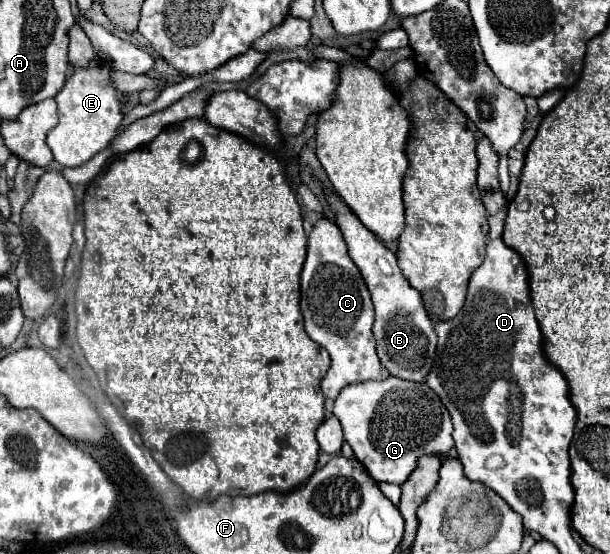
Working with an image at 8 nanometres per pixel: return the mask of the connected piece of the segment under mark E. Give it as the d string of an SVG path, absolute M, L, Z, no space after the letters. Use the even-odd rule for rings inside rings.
M95 56L89 66L75 70L67 78L63 90L55 96L55 102L59 124L49 132L47 146L61 166L81 166L93 154L107 148L123 120L119 90L111 78L111 66L99 56Z

